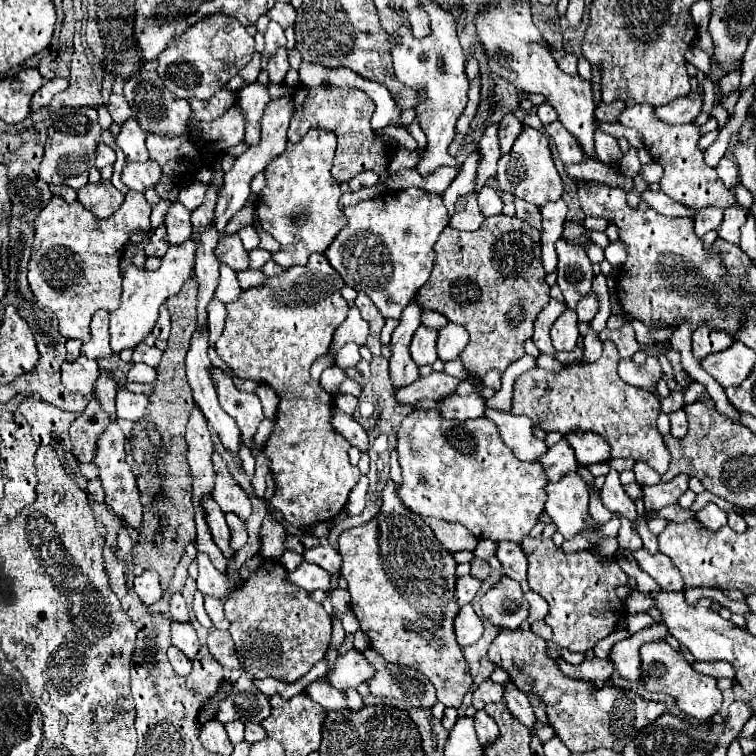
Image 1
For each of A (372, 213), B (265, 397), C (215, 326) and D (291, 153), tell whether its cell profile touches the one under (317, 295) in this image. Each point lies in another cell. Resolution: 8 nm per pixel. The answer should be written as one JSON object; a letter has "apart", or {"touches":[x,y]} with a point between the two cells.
{"A":{"touches":[335,269]},"B":{"touches":[275,393]},"C":{"touches":[223,326]},"D":{"touches":[307,260]}}

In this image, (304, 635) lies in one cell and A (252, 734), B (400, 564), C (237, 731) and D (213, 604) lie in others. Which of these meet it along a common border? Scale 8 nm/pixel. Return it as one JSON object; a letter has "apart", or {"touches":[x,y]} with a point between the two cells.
{"A":"apart","B":"apart","C":"apart","D":{"touches":[225,615]}}

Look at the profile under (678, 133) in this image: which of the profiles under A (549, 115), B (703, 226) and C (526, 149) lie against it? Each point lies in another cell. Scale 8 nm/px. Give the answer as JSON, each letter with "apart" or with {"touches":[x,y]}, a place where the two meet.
{"A":"apart","B":{"touches":[710,206]},"C":"apart"}

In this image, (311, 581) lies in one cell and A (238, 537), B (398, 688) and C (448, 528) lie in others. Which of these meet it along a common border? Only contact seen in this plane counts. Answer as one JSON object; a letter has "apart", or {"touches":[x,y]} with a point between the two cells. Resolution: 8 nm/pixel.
{"A":"apart","B":"apart","C":"apart"}

